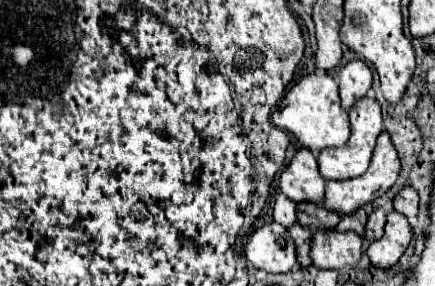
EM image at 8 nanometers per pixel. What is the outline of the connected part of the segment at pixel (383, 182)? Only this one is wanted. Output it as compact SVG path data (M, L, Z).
M384 130L380 136L378 136L378 142L376 142L376 148L374 148L374 154L372 154L372 162L368 166L368 170L362 174L362 176L356 176L356 178L348 178L348 180L330 180L326 184L326 196L324 196L324 206L328 210L336 210L340 214L352 214L354 210L358 210L358 206L364 206L366 202L372 202L380 196L378 190L388 190L396 178L398 178L398 172L400 172L400 160L398 160L398 154L396 154L396 148L388 136L388 132Z

